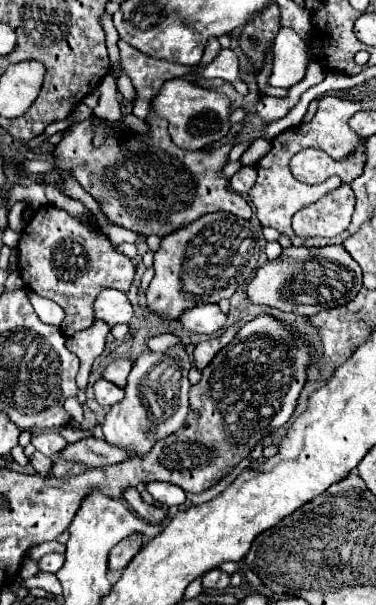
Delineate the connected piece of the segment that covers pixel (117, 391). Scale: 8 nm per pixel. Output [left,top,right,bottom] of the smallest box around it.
[93,379,125,407]

